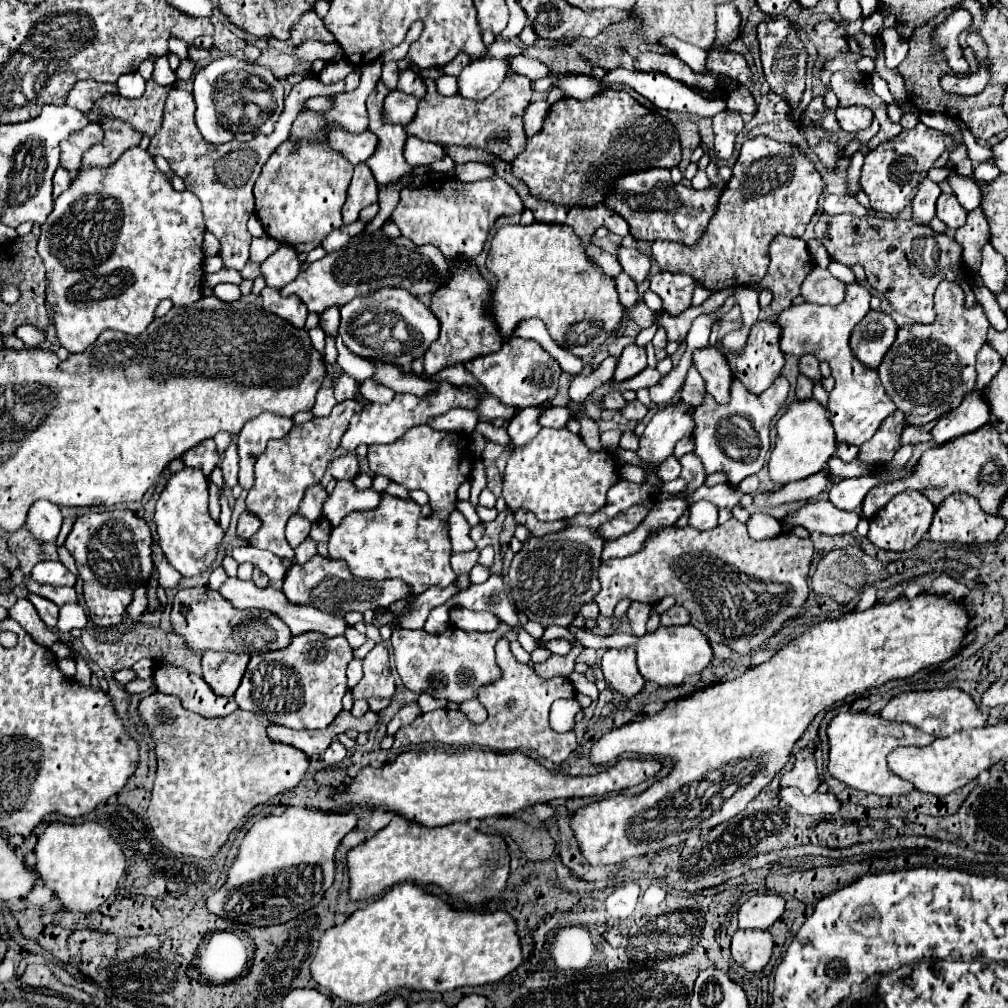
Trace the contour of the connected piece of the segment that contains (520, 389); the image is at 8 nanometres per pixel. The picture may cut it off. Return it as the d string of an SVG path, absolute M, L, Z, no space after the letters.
M518 336L504 342L500 352L468 362L466 370L486 388L490 396L496 396L504 406L514 406L520 410L554 400L558 394L558 378L562 374L558 362L546 350L542 350L542 346Z

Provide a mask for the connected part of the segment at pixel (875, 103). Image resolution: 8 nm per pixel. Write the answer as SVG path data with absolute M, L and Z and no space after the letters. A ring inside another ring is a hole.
M834 72L830 78L830 88L840 100L840 106L866 106L874 112L874 118L880 122L880 132L868 142L868 148L876 148L880 142L894 138L902 126L892 122L886 114L886 104L874 94L868 74L862 72Z

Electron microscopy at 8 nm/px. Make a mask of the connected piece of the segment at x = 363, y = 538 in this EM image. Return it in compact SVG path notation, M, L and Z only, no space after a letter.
M382 494L382 502L378 504L378 508L346 516L330 534L328 552L332 558L344 560L356 578L368 578L368 580L400 578L412 588L412 594L422 594L430 586L448 586L456 578L450 568L452 550L448 540L448 524L440 524L440 520L424 518L416 502L406 502L390 494Z

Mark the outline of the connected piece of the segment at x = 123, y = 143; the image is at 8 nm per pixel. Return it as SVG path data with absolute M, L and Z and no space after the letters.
M104 120L100 122L104 128L104 140L96 146L92 146L84 156L82 156L82 166L80 170L86 168L108 168L112 166L126 148L138 146L140 134L130 128L130 124L124 124L120 120Z

